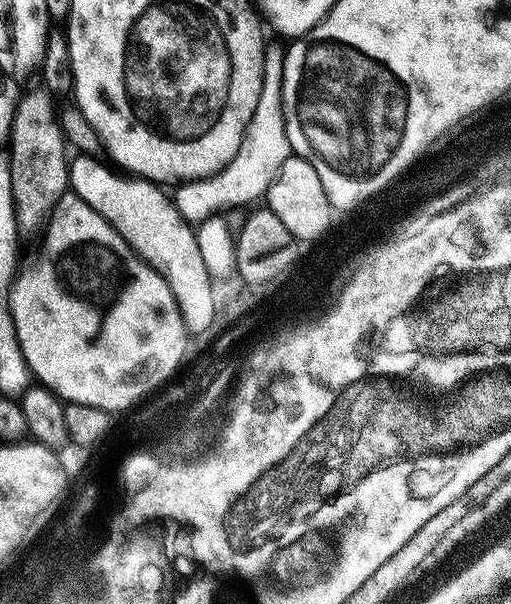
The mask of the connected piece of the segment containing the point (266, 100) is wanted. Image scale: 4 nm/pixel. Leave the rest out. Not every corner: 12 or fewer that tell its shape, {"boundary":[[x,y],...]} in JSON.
{"boundary":[[270,42],[259,105],[221,171],[172,192],[200,225],[264,196],[287,160],[281,78]]}

